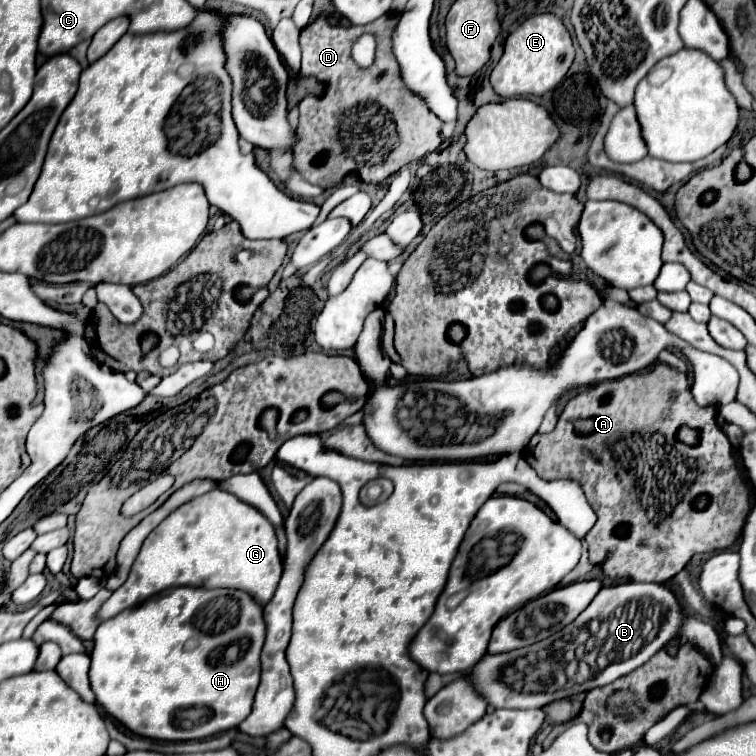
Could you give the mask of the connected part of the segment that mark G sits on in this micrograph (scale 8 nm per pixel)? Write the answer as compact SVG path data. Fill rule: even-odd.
M212 489L202 497L196 497L176 511L172 511L144 541L130 577L126 583L112 593L112 597L102 605L100 609L100 621L110 619L118 615L124 609L136 607L150 599L152 595L168 589L168 587L178 587L178 585L200 585L206 589L218 589L218 587L228 587L228 589L242 589L248 591L256 603L262 607L272 599L272 593L276 593L276 583L280 583L282 575L282 559L278 553L278 539L274 535L272 523L252 505L236 499L236 495L222 491L222 489Z

